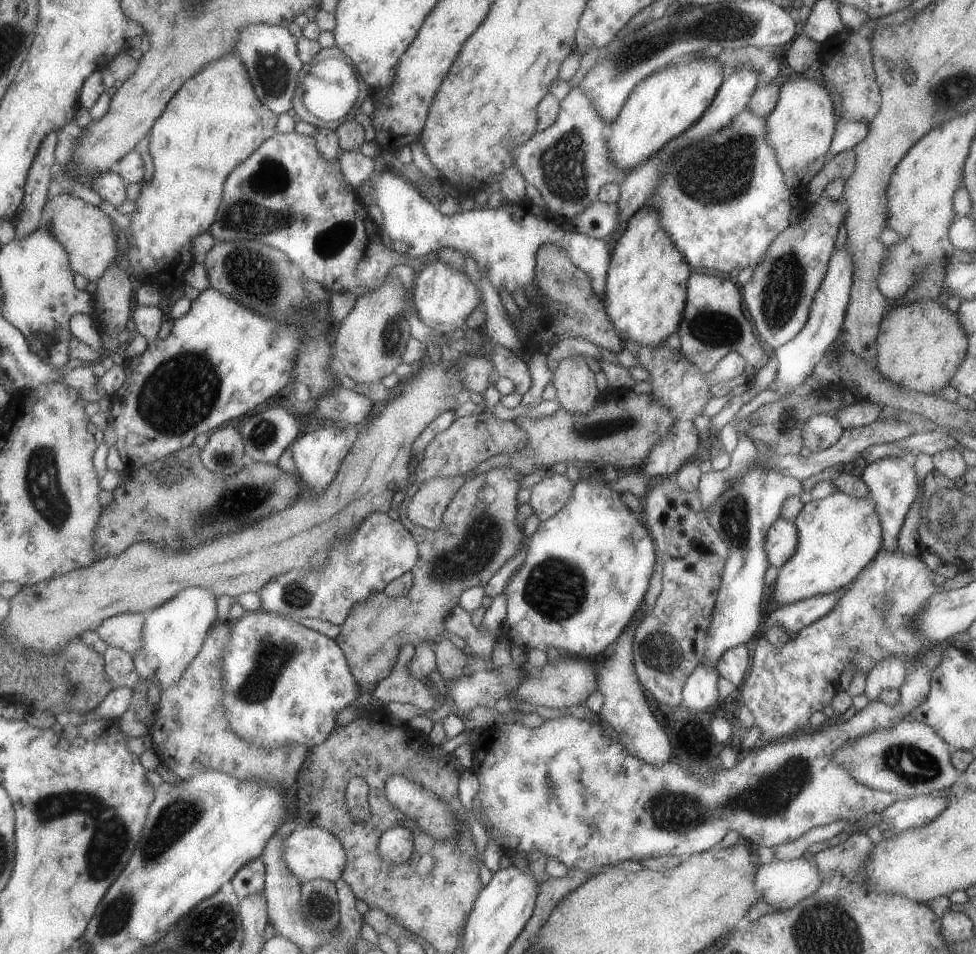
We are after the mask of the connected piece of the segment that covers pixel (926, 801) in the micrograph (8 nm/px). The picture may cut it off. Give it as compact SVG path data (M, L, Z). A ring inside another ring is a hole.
M920 795L901 798L880 814L884 822L891 824L894 832L905 831L932 822L950 802L945 797Z

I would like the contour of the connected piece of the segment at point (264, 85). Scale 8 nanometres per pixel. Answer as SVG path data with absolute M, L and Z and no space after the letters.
M256 24L240 32L235 52L244 59L246 70L258 100L276 114L288 113L293 108L293 96L300 84L299 72L305 65L299 57L297 38L288 26Z

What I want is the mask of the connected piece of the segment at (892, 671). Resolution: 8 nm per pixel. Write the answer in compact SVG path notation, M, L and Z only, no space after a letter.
M888 657L877 664L868 674L865 695L869 701L880 701L881 692L896 689L900 690L906 682L908 664L901 660Z

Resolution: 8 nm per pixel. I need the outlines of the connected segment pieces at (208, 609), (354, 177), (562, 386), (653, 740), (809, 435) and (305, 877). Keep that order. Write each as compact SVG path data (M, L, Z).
M188 587L181 590L176 597L145 614L143 645L133 656L133 661L139 674L139 682L142 683L141 678L143 678L153 681L154 684L162 688L172 686L181 677L183 670L186 670L188 664L194 660L194 657L202 648L206 635L219 622L217 616L218 599L219 597L207 588Z
M342 150L338 160L345 182L352 189L366 182L381 167L380 161L365 156L360 150Z
M582 355L561 360L552 379L560 406L573 415L588 414L594 410L602 397L594 375Z
M638 613L634 620L622 631L616 642L615 650L606 653L603 659L594 662L593 670L596 672L597 690L605 698L599 718L613 726L622 744L630 754L652 766L669 763L672 758L668 734L650 710L646 700L644 687L641 685L635 671L635 656L633 640L635 630L642 622L644 616Z
M829 414L812 415L801 430L803 445L812 453L817 453L834 446L844 434L844 428L838 418Z
M300 822L298 828L283 842L283 857L292 874L301 883L314 879L326 879L336 882L341 878L347 863L345 848L329 830L306 825Z

